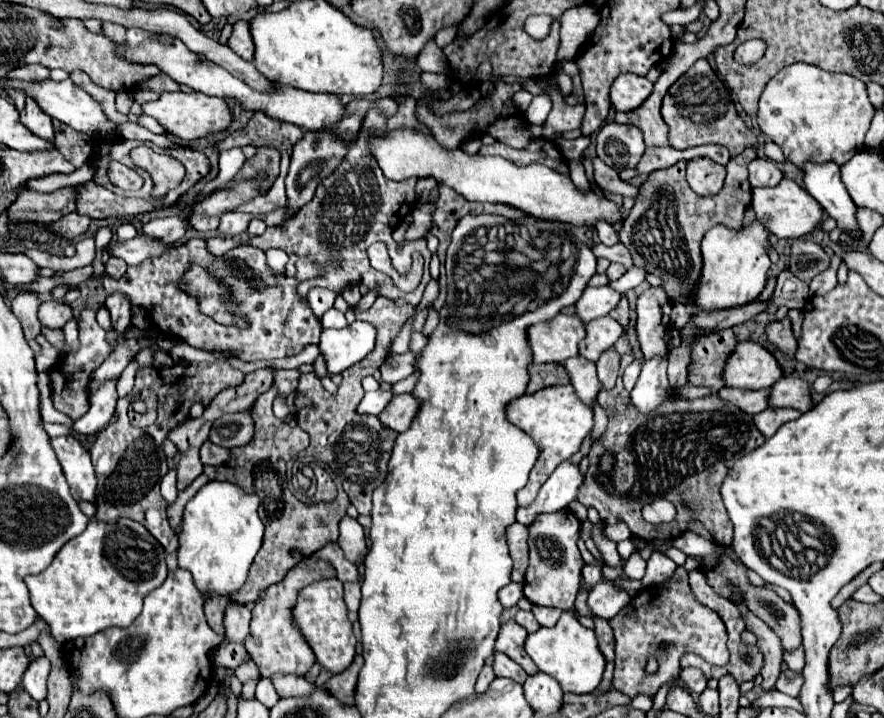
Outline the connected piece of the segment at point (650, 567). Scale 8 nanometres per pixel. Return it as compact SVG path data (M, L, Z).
M653 551L651 557L647 559L647 571L645 571L645 577L641 579L641 583L645 587L651 587L655 583L663 583L665 579L669 579L675 571L675 561L671 561L665 553L661 551Z

